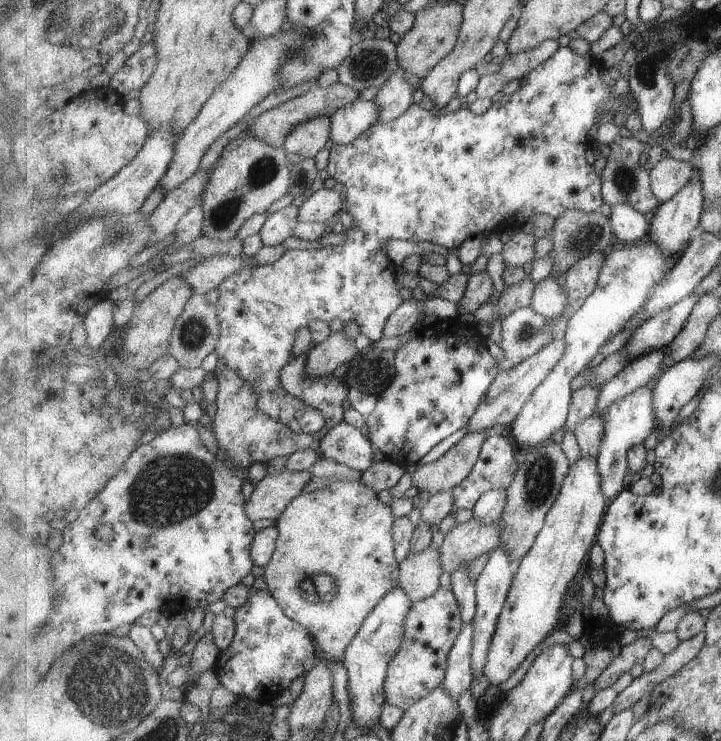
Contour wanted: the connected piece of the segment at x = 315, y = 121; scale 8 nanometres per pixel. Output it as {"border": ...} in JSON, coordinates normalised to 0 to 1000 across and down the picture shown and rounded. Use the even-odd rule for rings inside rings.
{"border":[[[441,157],[420,162],[398,186],[395,201],[405,208],[415,208],[422,215],[434,215],[448,200],[459,193],[459,158]]]}

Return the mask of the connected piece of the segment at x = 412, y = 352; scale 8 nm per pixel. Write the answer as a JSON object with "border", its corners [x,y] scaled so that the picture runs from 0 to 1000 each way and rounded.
{"border":[[[638,426],[605,432],[549,474],[549,507],[542,521],[524,533],[520,556],[510,561],[508,582],[513,595],[528,617],[552,622],[566,633],[577,630],[612,594],[649,575],[693,502],[692,489],[678,479],[675,456],[664,451],[662,437],[642,437]]]}

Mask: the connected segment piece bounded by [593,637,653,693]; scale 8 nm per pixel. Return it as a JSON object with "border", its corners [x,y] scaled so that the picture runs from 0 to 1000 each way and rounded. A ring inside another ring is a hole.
{"border":[[[900,860],[881,862],[871,870],[861,874],[860,881],[847,892],[847,896],[836,906],[825,922],[822,931],[834,934],[850,927],[850,923],[867,910],[875,907],[882,896],[892,895],[897,883],[903,880],[906,866]]]}

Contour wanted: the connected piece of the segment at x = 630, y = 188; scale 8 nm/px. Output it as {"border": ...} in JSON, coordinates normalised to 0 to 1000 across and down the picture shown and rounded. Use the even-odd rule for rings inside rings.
{"border":[[[859,184],[850,194],[845,196],[843,220],[834,233],[835,260],[838,273],[847,279],[856,278],[856,275],[874,275],[889,289],[903,291],[915,275],[914,270],[908,267],[908,262],[906,262],[904,250],[900,247],[900,223],[889,224],[889,208],[895,202],[895,194],[892,193],[881,189],[879,185]]]}

